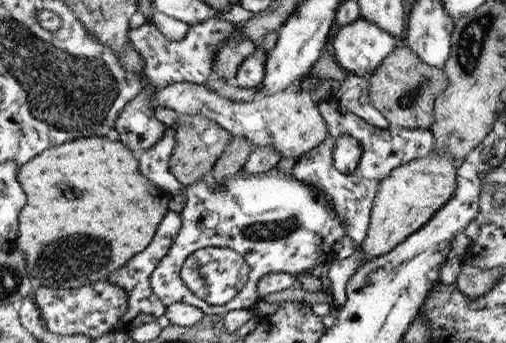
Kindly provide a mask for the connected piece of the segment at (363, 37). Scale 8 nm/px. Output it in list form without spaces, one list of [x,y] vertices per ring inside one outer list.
[[[358,17],[356,22],[344,28],[334,36],[331,53],[337,64],[349,74],[372,74],[384,59],[400,44],[401,40],[392,34],[380,30],[372,22]]]

